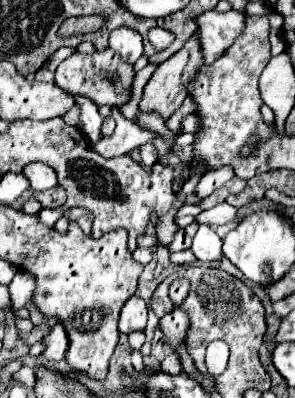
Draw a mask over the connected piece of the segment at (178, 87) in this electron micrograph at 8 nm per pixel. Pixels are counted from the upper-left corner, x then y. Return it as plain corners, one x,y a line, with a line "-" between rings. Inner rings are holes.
192,35
176,55
172,55
154,71
144,87
138,109
142,113
154,111
164,121
168,121
168,117
186,99
184,81
192,77
192,73
196,73
200,65
204,65
204,59
200,57
200,45
196,45
196,35

